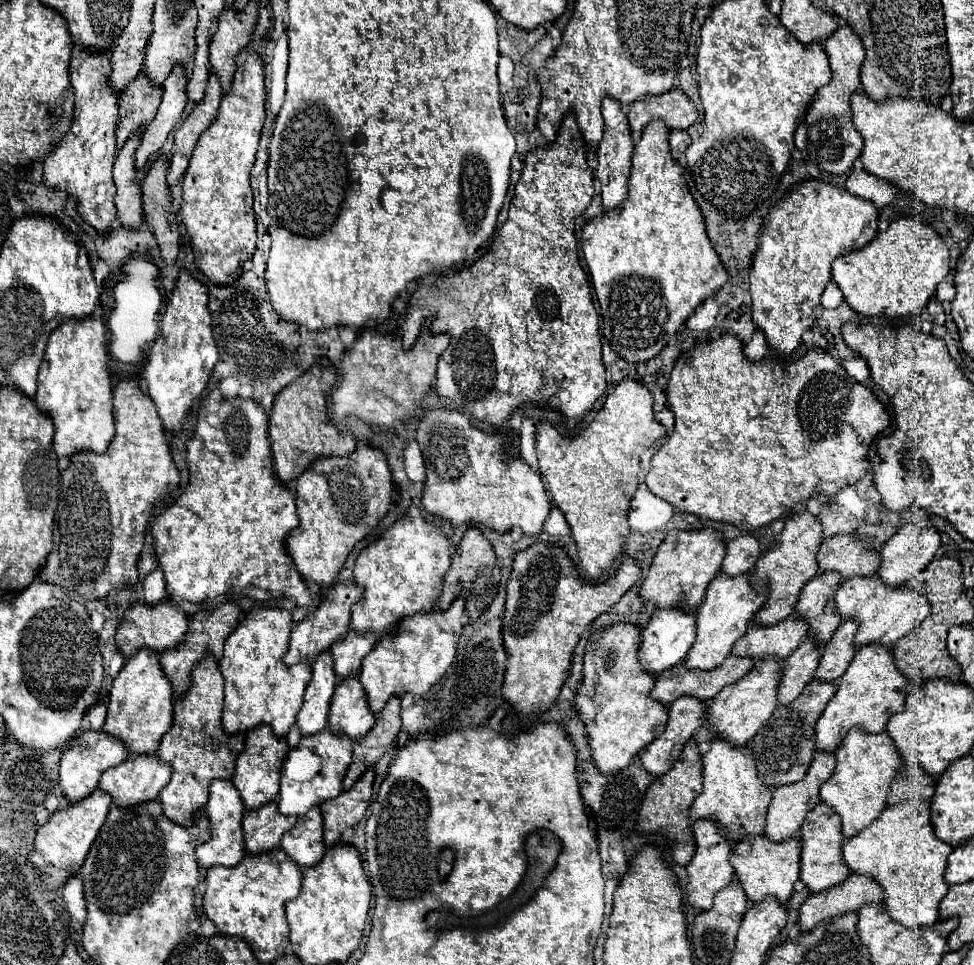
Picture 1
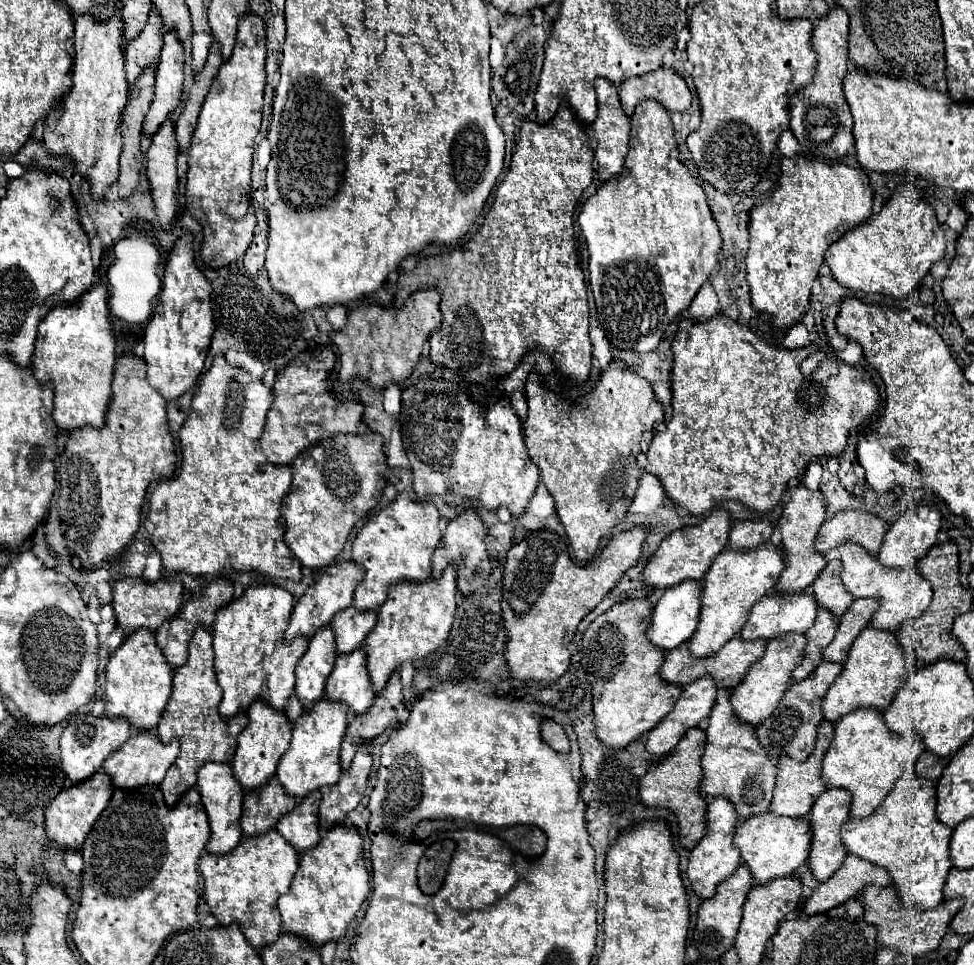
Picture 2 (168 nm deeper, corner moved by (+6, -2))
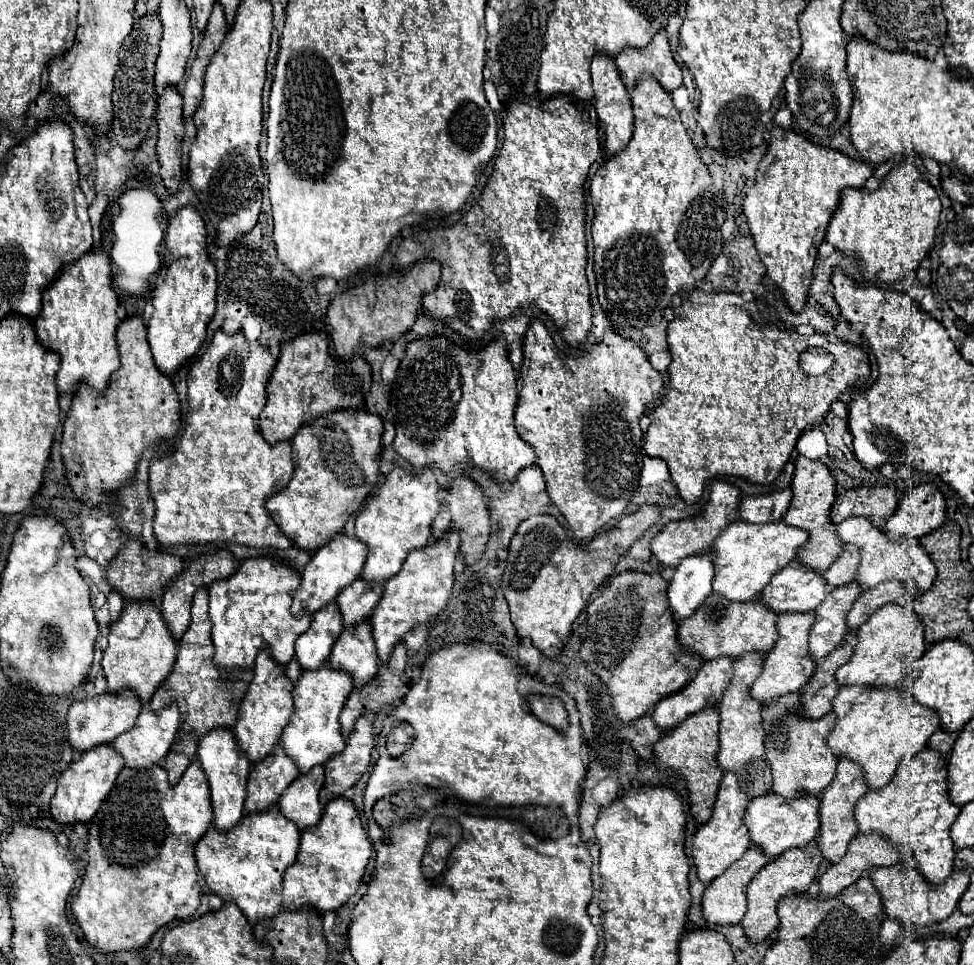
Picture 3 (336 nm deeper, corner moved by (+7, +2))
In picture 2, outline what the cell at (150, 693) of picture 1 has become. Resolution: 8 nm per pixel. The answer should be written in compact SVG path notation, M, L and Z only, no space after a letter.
M136 631L126 637L106 665L106 717L124 717L138 731L152 731L160 723L164 707L170 699L172 669L166 663L156 639L150 631Z

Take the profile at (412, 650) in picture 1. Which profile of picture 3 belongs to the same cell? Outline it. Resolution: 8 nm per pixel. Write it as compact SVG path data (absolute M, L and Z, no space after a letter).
M447 531L441 539L429 543L421 551L411 551L407 561L403 563L401 571L385 583L385 591L381 603L377 603L371 625L373 625L373 639L377 645L379 659L385 663L393 651L393 647L403 641L405 633L413 627L427 623L429 619L437 619L445 609L451 589L453 589L453 565L459 549L459 535L457 531Z

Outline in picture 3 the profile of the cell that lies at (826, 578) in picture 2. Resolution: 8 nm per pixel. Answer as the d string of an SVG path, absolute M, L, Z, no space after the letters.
M845 545L845 551L841 553L841 557L837 557L837 561L825 571L825 579L827 579L829 587L841 587L841 585L855 581L859 561L861 561L861 557L859 557L857 547Z

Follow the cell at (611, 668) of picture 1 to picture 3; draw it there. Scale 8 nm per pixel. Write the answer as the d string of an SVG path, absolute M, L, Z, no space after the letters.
M621 571L587 607L587 635L581 655L595 675L599 675L609 687L613 709L623 723L633 723L633 719L647 715L657 701L683 689L694 678L689 675L689 670L694 668L698 672L704 663L701 658L689 655L689 651L677 643L677 623L673 623L673 615L669 615L669 599L665 599L667 585L669 583L661 577L661 573Z

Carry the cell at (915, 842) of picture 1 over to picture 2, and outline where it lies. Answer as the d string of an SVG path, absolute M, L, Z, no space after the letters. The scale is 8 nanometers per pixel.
M900 777L896 781L896 787L888 793L884 803L874 811L874 815L866 819L848 819L842 825L842 843L846 845L850 855L856 855L868 863L876 863L878 867L886 869L892 877L892 887L898 895L898 901L906 907L916 909L934 909L942 903L942 889L946 883L946 877L952 869L952 861L948 855L948 841L950 841L952 829L944 827L936 817L936 789L934 783L930 783L924 777Z

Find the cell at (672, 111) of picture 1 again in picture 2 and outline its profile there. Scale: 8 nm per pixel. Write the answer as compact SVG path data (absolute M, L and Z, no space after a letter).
M660 67L644 77L626 79L620 85L620 103L628 117L632 117L634 109L648 99L662 103L668 113L684 113L692 103L686 81L666 67Z

